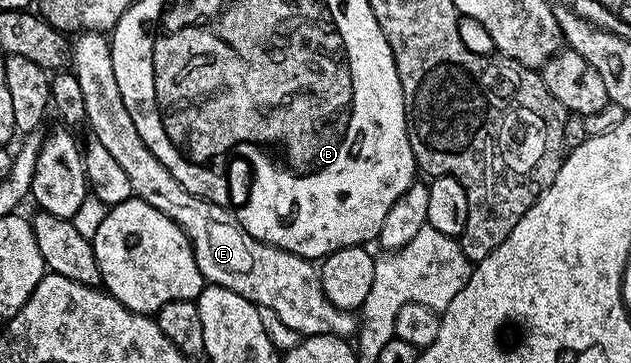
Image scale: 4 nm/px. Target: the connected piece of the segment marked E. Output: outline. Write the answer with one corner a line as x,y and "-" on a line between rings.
82,31
72,41
72,71
76,79
80,79
80,91
84,94
85,124
90,125
93,140
104,143
104,148
112,154
112,159
120,163
124,175
128,175
131,194
137,200
156,207
156,211
164,211
168,219
172,219
182,229
183,235
190,240
190,250
194,252
196,267
200,267
200,275
207,283
228,287
228,291
236,291
236,295
244,295
252,304
262,309
271,309
280,315
292,331
302,334
303,338
328,335
345,339
352,338
360,329
360,321
351,310
337,309
324,295
322,274
319,266
309,257
292,255
288,251
278,249
275,245
264,243
252,235
248,235
240,227
240,223
224,207
207,201
204,197
192,195
180,182
148,151
144,139
140,139
140,131
136,131
136,123
132,123
132,115
128,115
128,107
124,107
124,99
120,95
120,87
116,83
116,71
112,71
112,55
110,42
101,33

